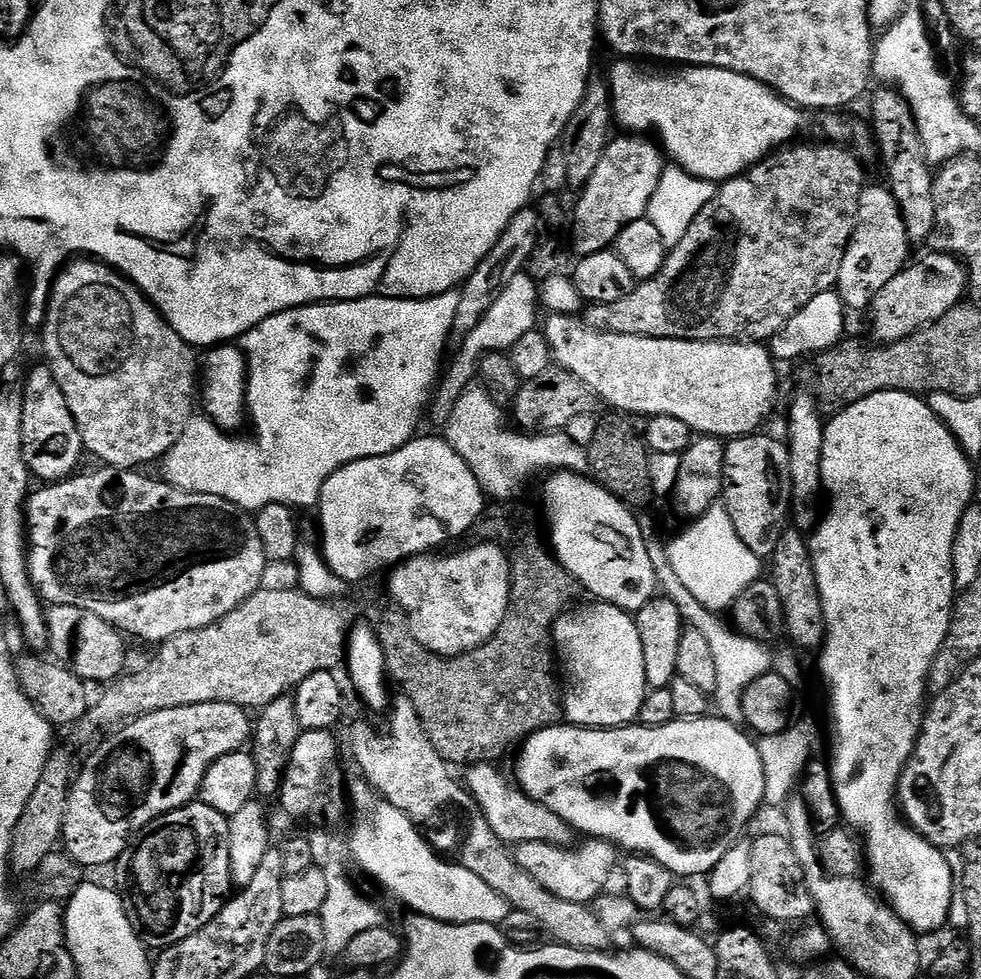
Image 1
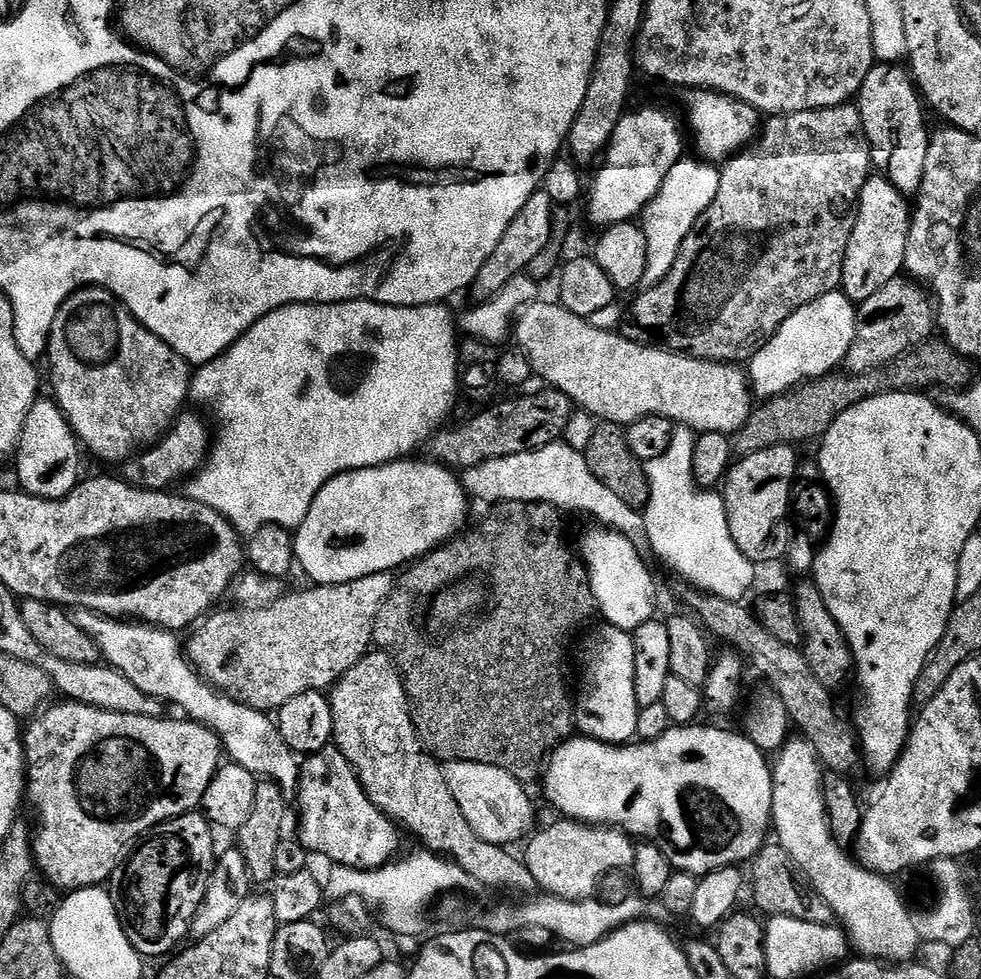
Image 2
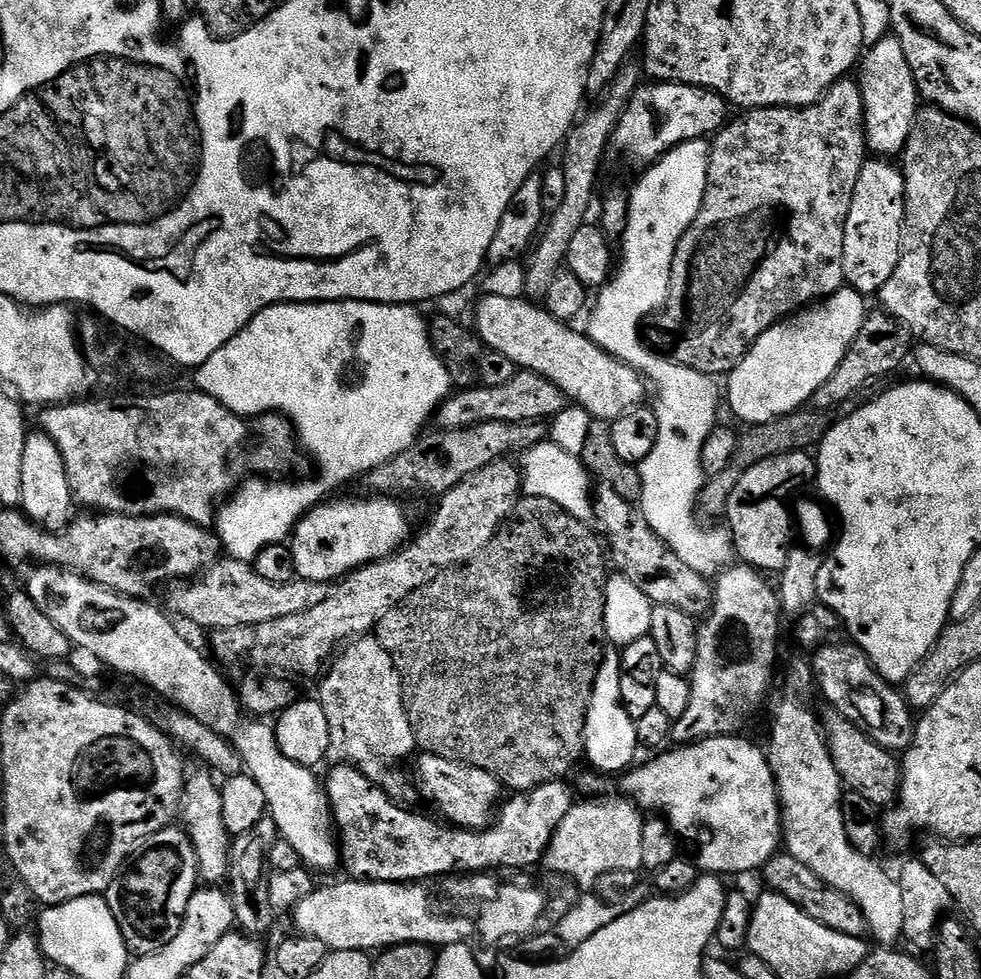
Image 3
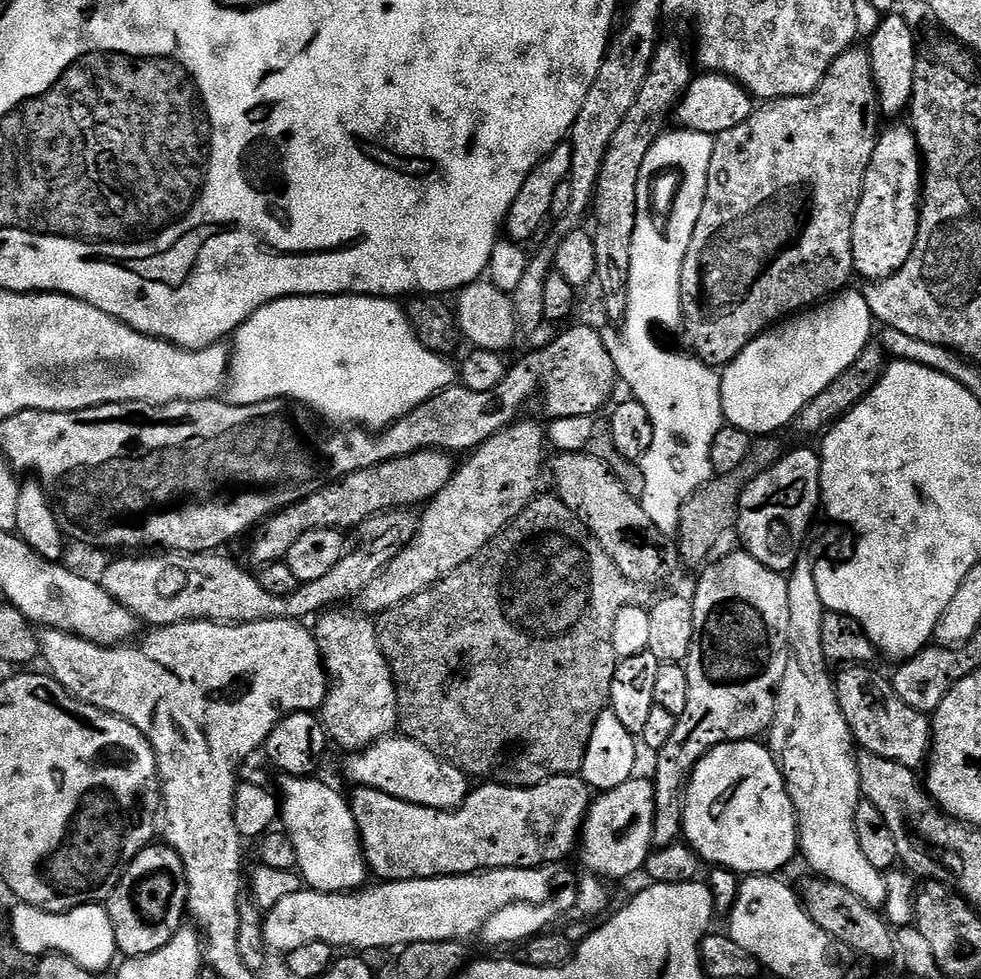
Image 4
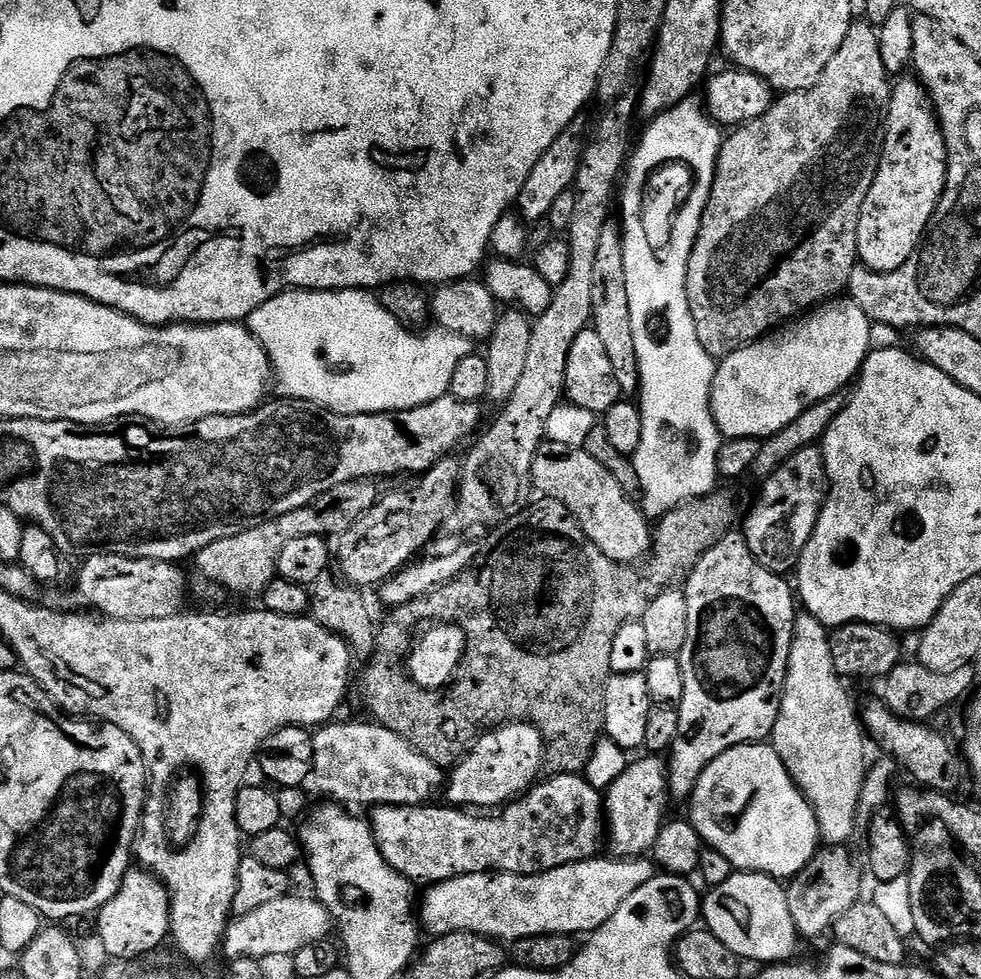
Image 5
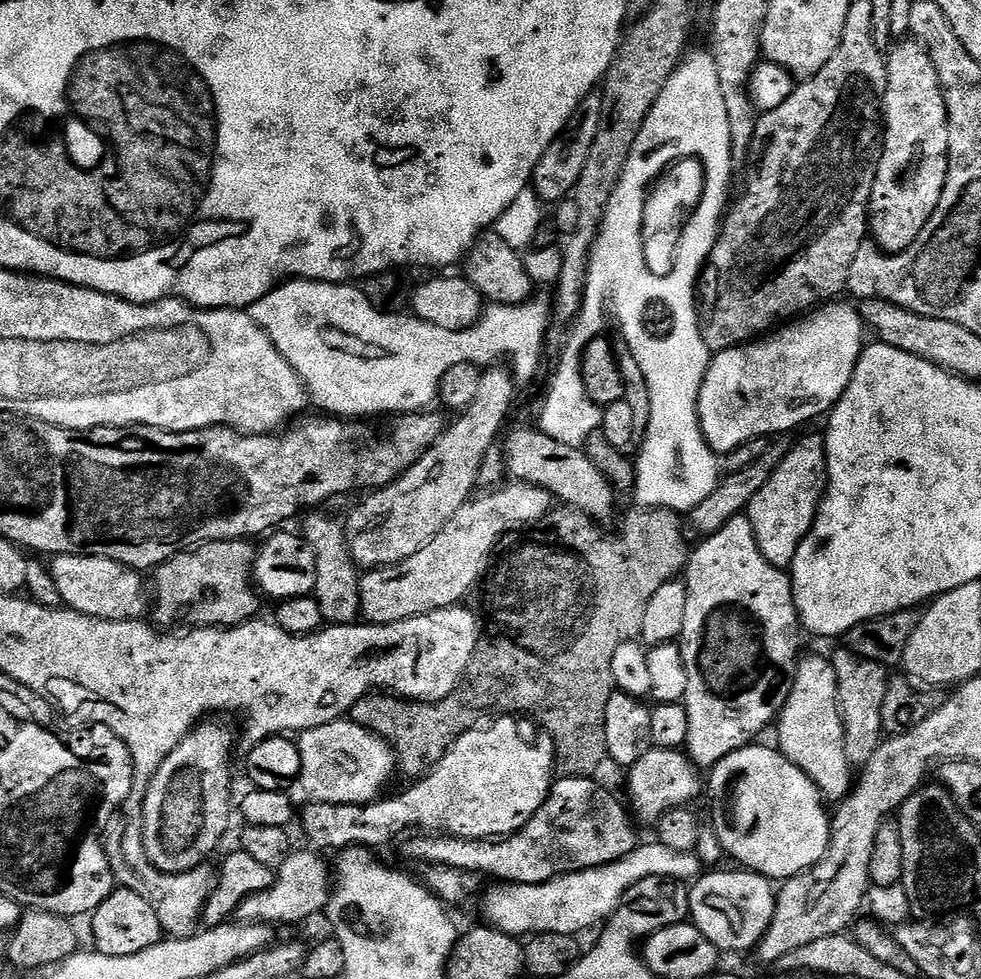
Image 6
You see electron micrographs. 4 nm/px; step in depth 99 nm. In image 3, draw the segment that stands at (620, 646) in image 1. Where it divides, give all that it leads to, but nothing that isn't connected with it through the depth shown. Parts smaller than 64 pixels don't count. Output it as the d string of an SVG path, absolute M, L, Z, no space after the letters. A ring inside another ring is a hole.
M605 651L604 661L594 682L592 701L586 714L586 730L584 731L584 754L587 763L592 763L597 773L623 773L633 767L636 752L638 753L638 734L636 722L630 718L626 706L622 702L622 682L620 681L620 652Z

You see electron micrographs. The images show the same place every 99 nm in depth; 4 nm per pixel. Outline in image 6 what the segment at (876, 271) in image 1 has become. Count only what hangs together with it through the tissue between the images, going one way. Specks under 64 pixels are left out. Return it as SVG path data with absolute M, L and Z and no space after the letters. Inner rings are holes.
M915 38L901 39L899 42L893 43L886 52L886 90L882 97L882 147L880 149L880 161L876 167L874 186L872 187L870 202L868 203L868 226L871 239L876 239L873 240L875 247L889 254L901 252L916 241L918 234L922 234L922 226L926 226L926 222L930 222L930 214L934 214L934 210L938 210L938 202L942 198L942 190L946 186L949 150L950 130L948 129L948 111L946 110L946 102L944 101L944 91L938 82L938 70L934 70L934 62L919 40Z

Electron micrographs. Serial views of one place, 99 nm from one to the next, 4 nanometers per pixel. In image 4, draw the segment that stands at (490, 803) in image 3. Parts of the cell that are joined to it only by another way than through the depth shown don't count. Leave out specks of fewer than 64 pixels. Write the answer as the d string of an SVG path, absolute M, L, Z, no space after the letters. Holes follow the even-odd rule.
M403 734L385 736L383 740L376 740L368 748L353 752L347 758L344 776L349 785L382 790L382 794L390 794L418 806L450 812L467 798L470 791L469 777L461 768L430 754L426 746L418 746L418 742L409 740Z

